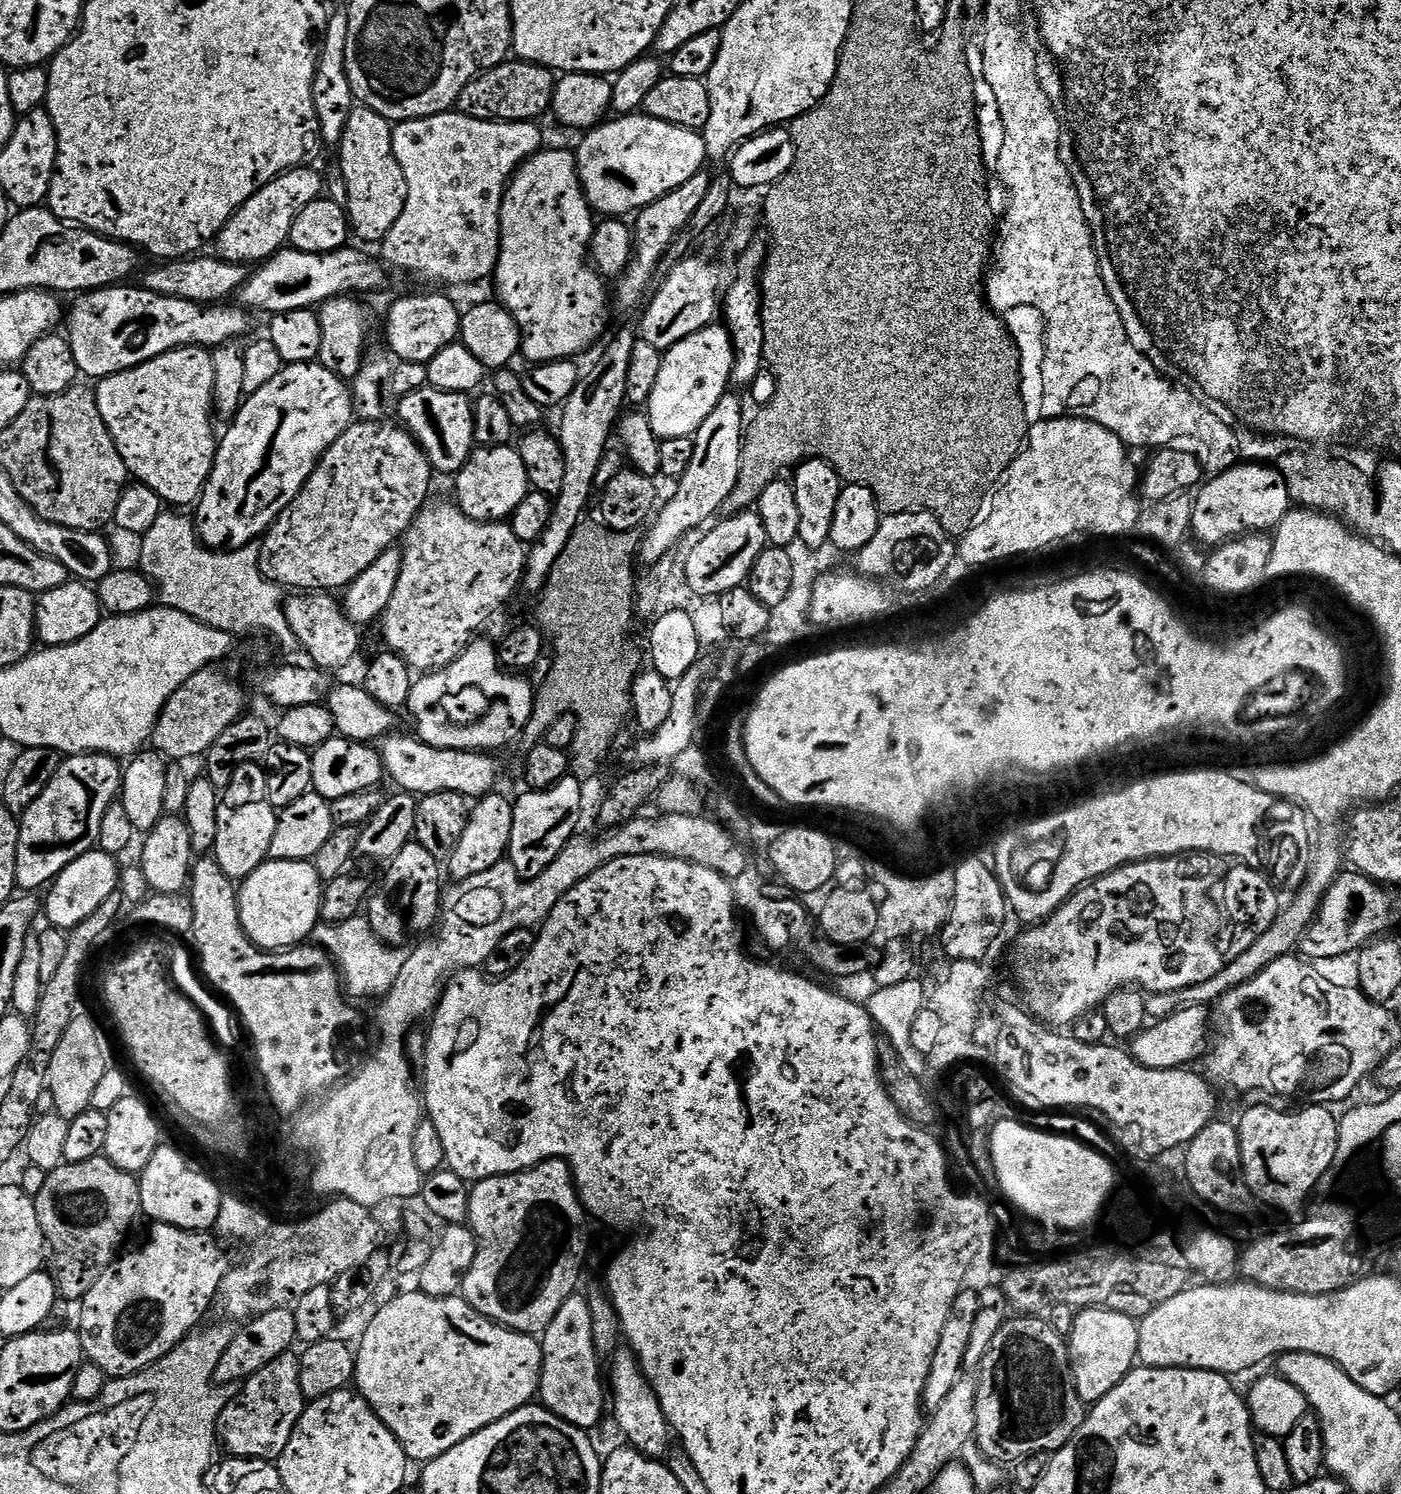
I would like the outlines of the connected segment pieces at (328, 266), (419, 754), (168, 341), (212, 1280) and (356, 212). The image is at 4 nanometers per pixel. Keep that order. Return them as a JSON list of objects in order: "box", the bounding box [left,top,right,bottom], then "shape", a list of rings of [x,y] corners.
[{"box":[238,246,388,314],"shape":[[[285,246],[249,275],[238,292],[239,303],[248,310],[261,308],[267,314],[275,314],[303,308],[315,309],[336,296],[381,291],[388,280],[384,273],[385,265],[379,259],[371,260],[366,253],[352,247],[345,246],[326,254],[306,254],[297,248]]]},{"box":[379,735,500,798],"shape":[[[415,735],[385,736],[379,745],[380,757],[384,760],[387,779],[397,784],[397,789],[417,798],[443,792],[457,792],[469,798],[487,796],[493,791],[500,776],[500,764],[495,755],[486,752],[463,752],[449,748],[435,748],[424,744]]]},{"box":[66,286,249,382],"shape":[[[113,286],[98,288],[81,295],[73,308],[66,312],[68,332],[66,339],[70,350],[74,350],[74,358],[81,377],[93,376],[93,381],[99,382],[119,372],[130,370],[142,362],[150,362],[162,354],[172,352],[175,348],[220,348],[224,344],[239,341],[240,336],[248,332],[249,313],[243,307],[224,308],[228,306],[209,306],[194,301],[186,301],[180,297],[160,296],[149,292],[143,286]]]},{"box":[79,1223,230,1378],"shape":[[[157,1223],[151,1227],[148,1244],[129,1256],[121,1255],[111,1261],[106,1271],[97,1275],[94,1286],[79,1305],[80,1345],[84,1347],[85,1357],[99,1366],[108,1378],[133,1376],[177,1348],[201,1323],[199,1320],[207,1314],[212,1299],[213,1302],[217,1299],[220,1283],[230,1269],[230,1262],[224,1257],[225,1249],[211,1231],[187,1232],[178,1226]]]},{"box":[338,106,406,245],"shape":[[[357,106],[352,109],[350,122],[338,145],[338,159],[345,175],[349,202],[346,207],[351,231],[368,244],[379,245],[390,234],[394,222],[398,222],[406,206],[406,174],[394,158],[393,125],[382,114]]]}]

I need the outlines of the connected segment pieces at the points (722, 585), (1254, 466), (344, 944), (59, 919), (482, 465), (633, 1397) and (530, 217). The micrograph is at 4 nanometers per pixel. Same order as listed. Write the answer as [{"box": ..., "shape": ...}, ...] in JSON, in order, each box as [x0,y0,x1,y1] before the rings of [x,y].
[{"box":[686,510,769,600],"shape":[[[747,510],[722,520],[712,530],[707,529],[702,534],[705,535],[691,545],[686,566],[690,588],[706,600],[710,596],[719,598],[734,588],[743,587],[758,555],[769,545],[759,513]]]},{"box":[1191,462,1290,548],"shape":[[[1240,462],[1237,468],[1230,467],[1217,471],[1217,476],[1212,481],[1209,479],[1194,496],[1191,535],[1197,543],[1208,548],[1224,544],[1246,532],[1275,529],[1290,510],[1288,487],[1284,476],[1275,467],[1259,462]]]},{"box":[311,914,409,997],"shape":[[[361,914],[350,918],[350,922],[341,924],[317,924],[311,939],[323,948],[338,965],[343,987],[349,997],[356,996],[360,988],[381,988],[387,990],[398,982],[402,966],[406,966],[409,953],[403,947],[392,947],[371,928],[367,915]]]},{"box":[42,850,122,930],"shape":[[[93,850],[82,854],[78,858],[74,858],[74,862],[70,862],[70,866],[66,866],[66,870],[62,870],[62,874],[58,874],[56,879],[51,884],[47,885],[46,893],[48,897],[43,897],[42,912],[46,917],[48,915],[47,923],[51,927],[61,930],[71,930],[78,926],[79,923],[85,922],[110,894],[114,893],[120,886],[120,874],[122,871],[121,861],[117,857],[106,854],[99,850]]]},{"box":[454,444,530,522],"shape":[[[506,444],[497,448],[477,447],[466,462],[466,466],[462,466],[462,470],[455,473],[454,480],[456,480],[455,503],[470,518],[485,522],[507,521],[514,514],[514,510],[518,510],[518,506],[522,506],[522,498],[526,498],[530,491],[526,462],[522,462],[520,453],[515,447]]]},{"box":[610,1346,674,1461],"shape":[[[621,1346],[612,1357],[610,1367],[610,1412],[611,1415],[612,1412],[616,1415],[617,1426],[620,1427],[621,1434],[628,1439],[625,1440],[627,1447],[636,1448],[643,1456],[649,1456],[652,1460],[663,1461],[674,1447],[674,1429],[662,1410],[662,1402],[658,1402],[654,1386],[646,1378],[640,1359],[631,1347]]]},{"box":[494,148,610,364],"shape":[[[547,148],[525,160],[508,181],[500,211],[500,257],[494,273],[495,295],[518,322],[522,356],[532,364],[580,358],[607,330],[608,296],[610,300],[605,277],[590,263],[594,209],[580,182],[575,151]]]}]

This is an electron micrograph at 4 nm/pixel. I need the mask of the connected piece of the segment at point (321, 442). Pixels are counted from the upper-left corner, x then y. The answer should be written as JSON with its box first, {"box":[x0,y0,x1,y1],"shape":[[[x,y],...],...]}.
{"box":[194,362,353,550],"shape":[[[319,362],[287,365],[274,378],[270,378],[262,390],[251,393],[240,405],[236,419],[227,425],[228,433],[225,436],[223,433],[219,441],[212,473],[194,508],[196,532],[204,546],[227,550],[259,541],[282,510],[294,502],[324,457],[326,449],[347,430],[353,420],[353,398],[349,385]]]}

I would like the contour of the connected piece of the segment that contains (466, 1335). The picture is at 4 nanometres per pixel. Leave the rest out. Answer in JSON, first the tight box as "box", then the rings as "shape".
{"box":[354,1291,544,1462],"shape":[[[422,1291],[414,1293],[399,1293],[394,1295],[389,1304],[384,1304],[376,1312],[376,1317],[368,1324],[368,1329],[364,1332],[364,1337],[360,1340],[360,1348],[355,1349],[356,1353],[356,1378],[354,1381],[355,1391],[359,1392],[364,1400],[371,1405],[378,1418],[398,1438],[402,1450],[408,1455],[409,1461],[427,1462],[446,1454],[458,1442],[470,1438],[478,1430],[490,1426],[495,1420],[506,1418],[514,1410],[526,1408],[537,1399],[540,1391],[540,1371],[544,1365],[544,1349],[541,1341],[535,1335],[527,1332],[516,1332],[513,1328],[506,1328],[503,1324],[486,1318],[474,1310],[464,1301],[463,1295],[454,1296],[428,1296]]]}

